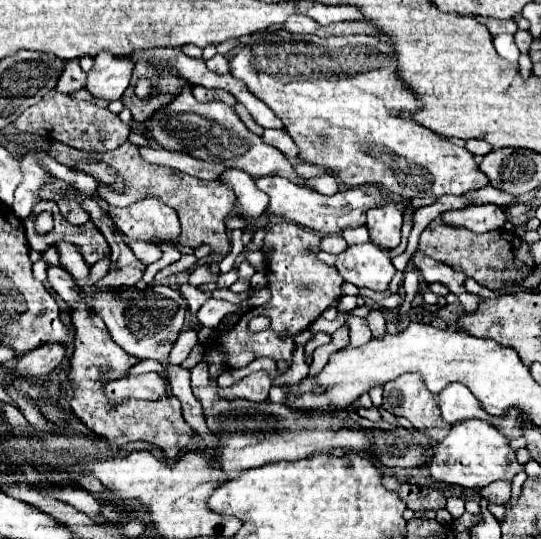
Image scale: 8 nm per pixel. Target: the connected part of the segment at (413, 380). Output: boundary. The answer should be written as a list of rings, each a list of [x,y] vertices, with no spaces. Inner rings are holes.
[[[402,375],[384,385],[382,407],[396,417],[404,417],[412,423],[414,429],[426,433],[434,441],[440,441],[446,431],[424,431],[424,429],[442,429],[446,423],[440,419],[436,397],[426,391],[426,385],[420,381],[420,375]]]

